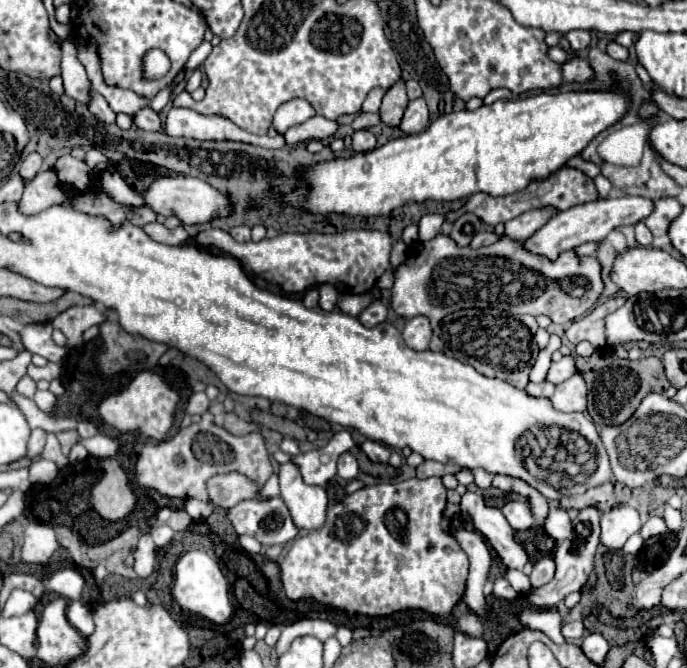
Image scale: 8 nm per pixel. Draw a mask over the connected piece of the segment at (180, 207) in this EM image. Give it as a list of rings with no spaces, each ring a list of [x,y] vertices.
[[[176,175],[176,177],[160,177],[156,179],[146,193],[142,193],[146,205],[150,209],[154,209],[156,213],[170,217],[176,215],[184,225],[196,225],[196,223],[208,223],[216,217],[230,217],[234,213],[234,203],[230,199],[228,193],[212,187],[206,181],[194,179],[194,177],[184,177],[184,175]]]

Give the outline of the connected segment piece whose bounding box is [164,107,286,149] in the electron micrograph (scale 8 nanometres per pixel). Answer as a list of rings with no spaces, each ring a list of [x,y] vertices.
[[[170,109],[164,131],[172,137],[186,137],[186,139],[200,139],[200,141],[242,141],[260,145],[266,149],[284,149],[286,141],[284,135],[268,137],[268,135],[254,135],[240,127],[236,127],[230,119],[218,115],[200,115],[192,109]]]

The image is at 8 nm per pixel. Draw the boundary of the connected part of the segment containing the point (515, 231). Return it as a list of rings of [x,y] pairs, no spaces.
[[[550,207],[526,211],[524,215],[518,215],[516,219],[510,219],[510,221],[506,223],[506,237],[510,237],[510,239],[528,239],[528,237],[532,237],[554,213],[556,213],[556,209],[550,209]]]

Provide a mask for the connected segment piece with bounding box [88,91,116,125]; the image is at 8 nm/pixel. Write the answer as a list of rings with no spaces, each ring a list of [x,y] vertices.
[[[94,91],[92,101],[88,103],[88,109],[90,109],[90,113],[92,113],[96,119],[100,119],[102,123],[106,123],[106,125],[116,123],[116,113],[110,109],[110,105],[106,103],[106,99],[104,99],[100,93],[96,93],[96,91]]]

